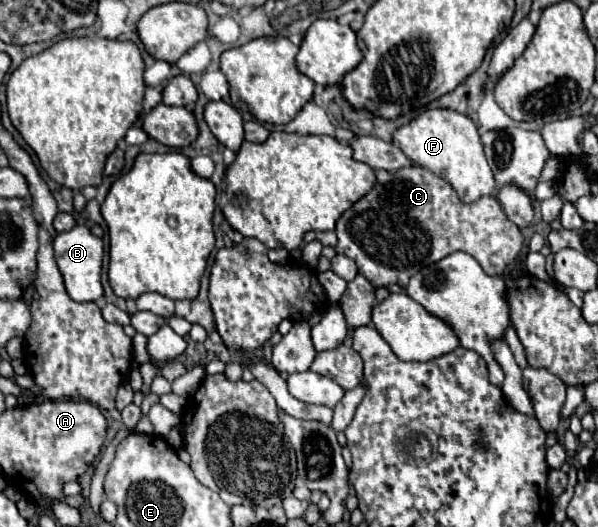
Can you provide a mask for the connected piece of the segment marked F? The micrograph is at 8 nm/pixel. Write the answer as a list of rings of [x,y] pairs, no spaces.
[[[443,107],[425,109],[415,119],[401,125],[393,133],[393,141],[415,165],[447,179],[463,203],[473,203],[481,195],[491,195],[495,189],[495,179],[483,153],[479,129],[465,113]]]

